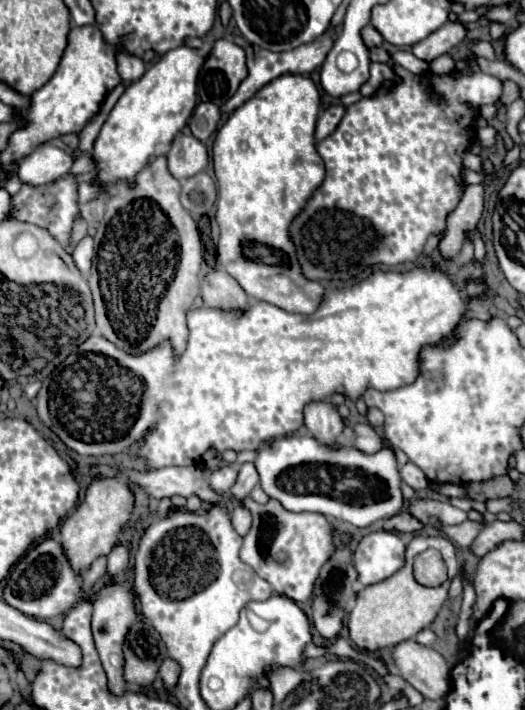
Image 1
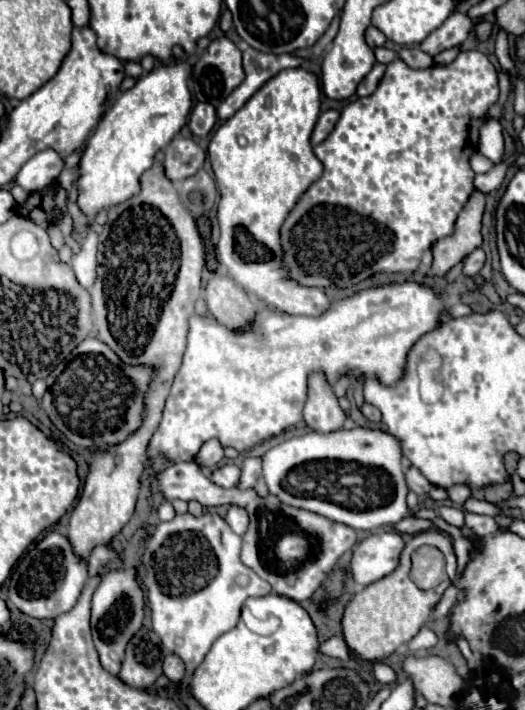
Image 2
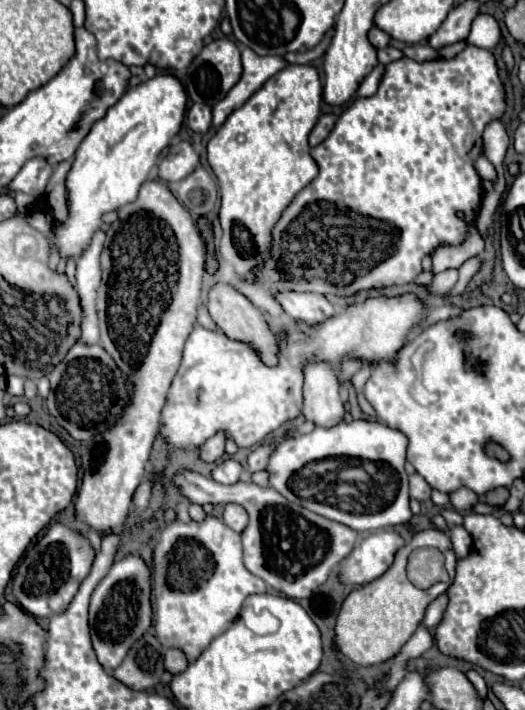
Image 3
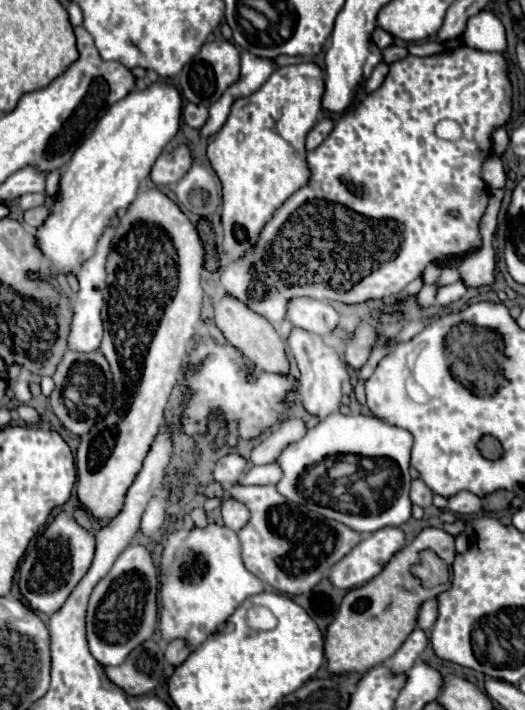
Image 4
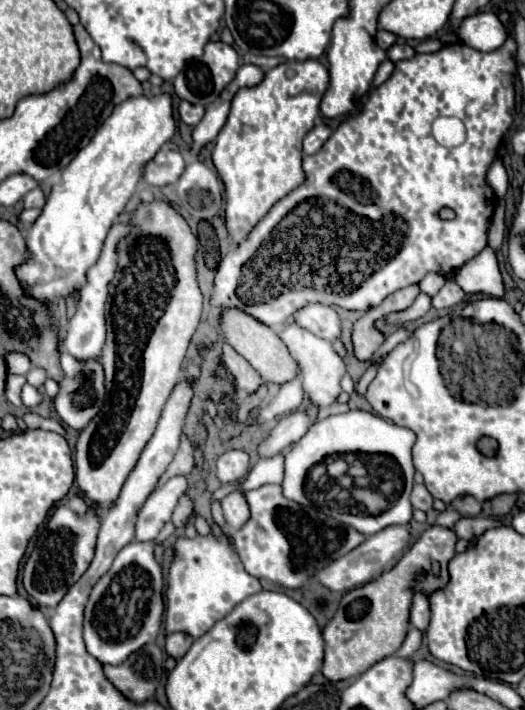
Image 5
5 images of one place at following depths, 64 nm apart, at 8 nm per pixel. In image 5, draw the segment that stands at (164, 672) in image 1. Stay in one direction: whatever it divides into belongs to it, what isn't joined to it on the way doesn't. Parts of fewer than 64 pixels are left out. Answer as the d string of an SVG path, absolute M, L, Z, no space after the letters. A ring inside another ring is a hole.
M176 632L166 636L166 654L176 660L180 660L190 650L190 646L192 646L192 638L188 638L186 634Z

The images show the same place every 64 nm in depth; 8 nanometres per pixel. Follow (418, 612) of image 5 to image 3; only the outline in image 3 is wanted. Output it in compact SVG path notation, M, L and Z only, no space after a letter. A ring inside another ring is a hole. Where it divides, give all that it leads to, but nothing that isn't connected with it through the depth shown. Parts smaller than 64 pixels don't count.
M444 594L444 596L440 596L440 598L436 598L436 600L428 606L428 610L426 610L424 626L426 626L426 628L438 626L438 624L440 624L440 620L442 620L442 616L444 616L446 606L448 606L448 596L446 596L446 594Z

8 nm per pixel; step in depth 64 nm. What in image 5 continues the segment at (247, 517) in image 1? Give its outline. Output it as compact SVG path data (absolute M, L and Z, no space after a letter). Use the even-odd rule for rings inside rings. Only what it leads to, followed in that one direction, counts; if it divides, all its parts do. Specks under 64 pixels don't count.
M240 490L222 498L220 504L222 504L222 510L224 510L224 520L226 520L226 524L232 532L242 528L246 524L246 520L250 518L248 502L244 502L244 494Z

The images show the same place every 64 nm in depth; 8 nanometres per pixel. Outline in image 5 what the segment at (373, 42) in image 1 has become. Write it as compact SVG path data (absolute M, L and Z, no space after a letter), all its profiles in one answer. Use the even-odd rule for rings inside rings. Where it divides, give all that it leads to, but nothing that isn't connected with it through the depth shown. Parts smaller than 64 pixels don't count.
M378 30L376 32L376 44L380 46L380 48L384 48L384 50L388 50L392 44L396 42L396 36L392 34L392 32L388 32L388 30Z

